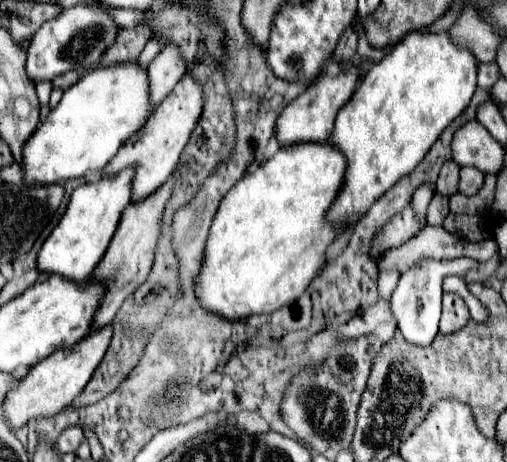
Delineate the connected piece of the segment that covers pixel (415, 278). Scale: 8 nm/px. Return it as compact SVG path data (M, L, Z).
M455 258L455 260L421 260L405 274L401 274L399 284L389 300L391 312L397 320L397 328L405 336L407 342L417 346L429 346L437 336L439 316L441 316L441 284L447 274L459 274L461 278L477 268L479 262L471 258Z

